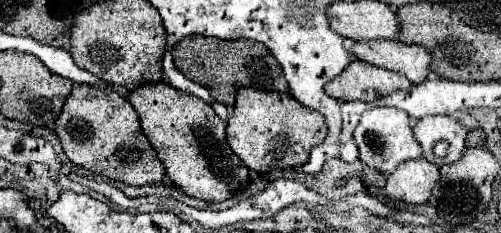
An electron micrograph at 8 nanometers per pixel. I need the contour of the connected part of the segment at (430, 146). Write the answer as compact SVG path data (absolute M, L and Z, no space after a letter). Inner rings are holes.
M423 117L413 125L413 133L423 147L423 157L435 165L455 163L465 151L467 127L451 117Z

